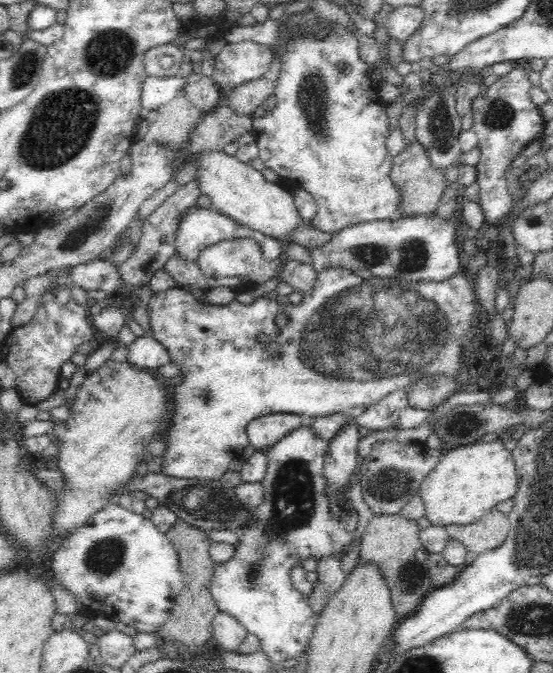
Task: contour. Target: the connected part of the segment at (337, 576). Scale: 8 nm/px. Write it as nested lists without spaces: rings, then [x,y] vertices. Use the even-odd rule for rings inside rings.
[[[350,540],[348,545],[344,546],[338,554],[324,556],[317,562],[316,574],[318,574],[318,582],[313,584],[312,592],[307,598],[316,618],[324,610],[330,598],[334,596],[346,581],[346,573],[342,569],[342,562],[344,557],[352,551],[352,542]]]

